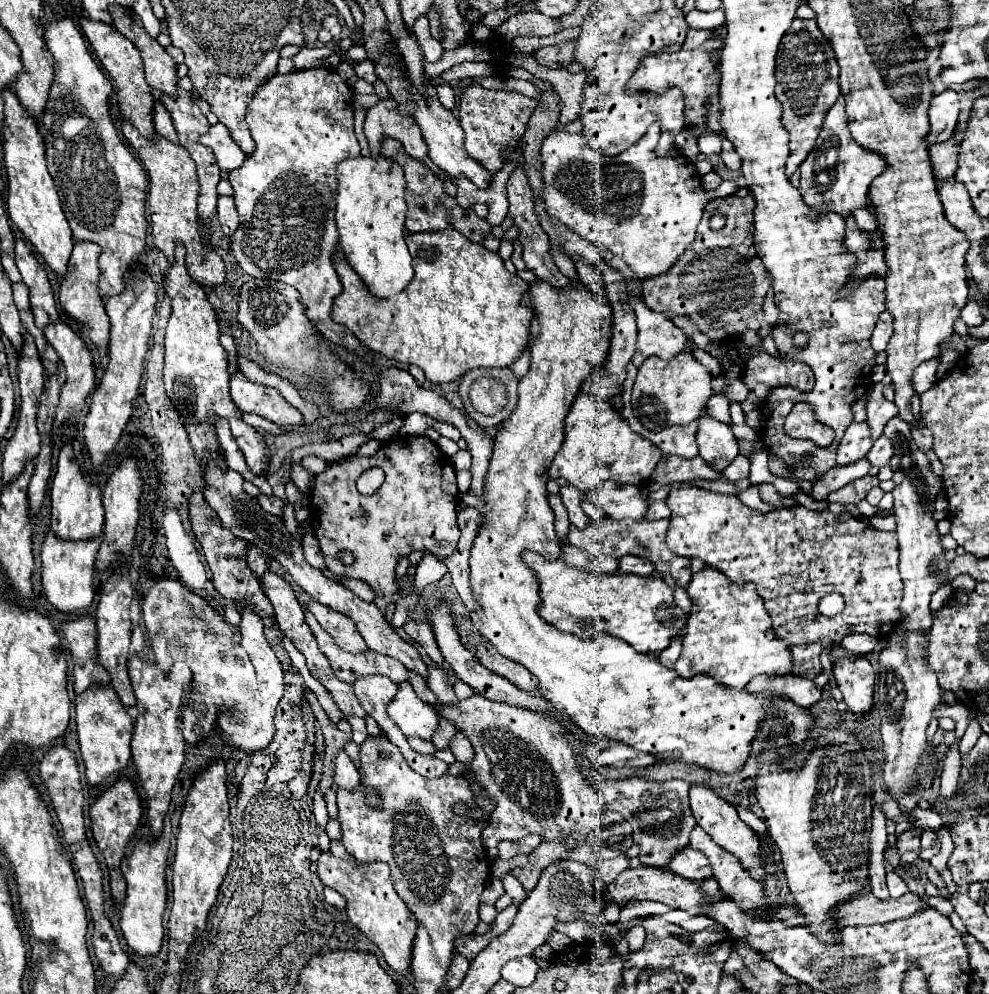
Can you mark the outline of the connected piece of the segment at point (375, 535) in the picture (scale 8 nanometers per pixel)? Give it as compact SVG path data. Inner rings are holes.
M396 435L370 457L348 455L330 463L324 473L314 477L308 507L312 513L312 519L310 519L312 531L320 541L328 569L334 575L366 581L368 585L372 585L376 595L392 595L398 591L394 569L402 557L410 555L412 551L424 551L424 549L438 557L450 557L450 553L456 549L458 537L460 537L458 521L456 521L456 505L458 505L458 485L456 485L456 473L450 457L442 453L440 447L428 437ZM370 467L384 469L386 479L374 495L366 497L358 493L356 479ZM344 551L350 551L354 555L352 565L342 563L340 555Z

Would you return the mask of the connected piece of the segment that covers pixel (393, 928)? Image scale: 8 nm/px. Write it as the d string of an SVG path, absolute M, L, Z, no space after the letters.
M320 851L318 875L326 887L332 887L346 899L348 919L384 953L386 963L406 975L410 971L410 951L412 939L416 935L416 917L410 913L408 905L398 897L390 881L390 867L382 861L372 863L350 863L336 859L330 851Z

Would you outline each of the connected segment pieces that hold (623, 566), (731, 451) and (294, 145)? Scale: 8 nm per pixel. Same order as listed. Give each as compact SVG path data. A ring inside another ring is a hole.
M622 557L620 565L618 565L620 573L636 573L636 575L650 575L654 571L654 565L650 565L650 561L640 559L640 557Z
M702 411L698 417L696 437L698 437L700 457L716 471L728 467L738 455L738 441L732 429L726 423L710 417L708 411Z
M302 69L288 75L276 73L256 89L254 99L248 105L246 115L250 133L256 141L254 153L244 161L242 167L234 169L228 181L234 187L234 201L240 213L240 227L230 237L232 253L240 267L258 279L272 279L292 285L306 307L306 317L314 327L330 341L342 345L344 335L348 349L366 355L360 341L330 317L334 299L342 293L340 279L332 265L332 255L338 249L338 229L334 225L334 193L336 193L336 165L342 159L358 157L360 145L354 135L354 113L352 113L352 87L346 85L336 69Z

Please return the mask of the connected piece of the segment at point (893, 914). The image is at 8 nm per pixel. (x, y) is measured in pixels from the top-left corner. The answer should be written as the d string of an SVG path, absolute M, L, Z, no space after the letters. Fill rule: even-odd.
M866 893L838 905L834 919L838 921L840 927L874 925L912 917L914 913L926 907L928 907L926 897L914 893L906 893L900 899L888 899L888 901L878 901L872 893Z

